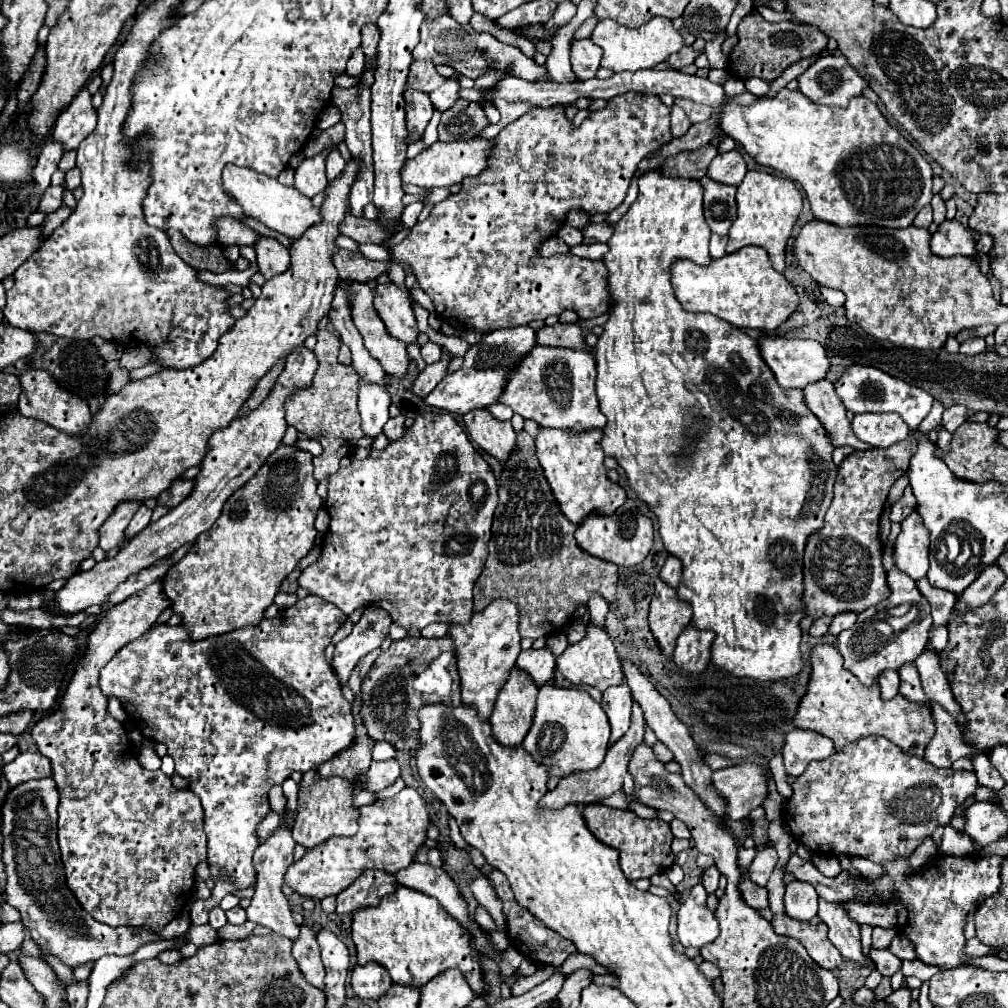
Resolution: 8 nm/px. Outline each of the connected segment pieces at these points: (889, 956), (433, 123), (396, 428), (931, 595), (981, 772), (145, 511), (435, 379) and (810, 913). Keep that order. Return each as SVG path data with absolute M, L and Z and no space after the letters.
M871 949L871 959L873 959L877 971L885 977L891 977L897 971L901 971L901 959L895 957L889 949Z
M434 109L433 116L428 126L426 127L422 140L424 142L424 150L428 149L433 143L438 140L438 131L437 127L440 122L441 112Z
M397 415L397 417L389 419L389 421L385 423L383 435L385 435L389 441L399 439L399 437L405 433L405 425L403 425L403 421L405 421L405 417L403 417L403 415Z
M919 579L917 581L919 591L923 593L923 597L929 601L931 605L931 615L933 615L933 625L947 625L949 623L949 615L951 609L955 605L955 595L945 591L945 589L937 589L933 585L929 585L927 579Z
M973 749L973 751L975 751L975 757L971 761L975 765L975 775L979 779L979 785L989 787L989 789L1003 789L1005 787L1005 779L997 773L997 769L989 761L989 757L985 753L977 751L977 749Z
M141 505L141 507L139 507L139 511L135 513L135 517L131 519L129 527L125 529L125 537L127 537L127 539L133 539L135 535L139 535L139 533L141 533L141 531L143 531L143 529L149 525L151 515L153 515L153 511L151 511L149 507Z
M443 349L443 359L433 365L427 365L427 369L423 373L419 373L419 377L413 381L413 393L417 397L427 397L435 389L435 385L445 377L449 359L451 359L451 355Z
M791 881L785 887L785 913L797 921L809 921L817 915L819 895L813 885Z

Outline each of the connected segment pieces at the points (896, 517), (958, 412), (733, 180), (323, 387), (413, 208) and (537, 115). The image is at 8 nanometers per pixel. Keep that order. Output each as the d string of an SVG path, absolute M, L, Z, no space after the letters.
M907 487L905 493L903 493L903 497L891 507L891 515L889 517L891 517L891 521L903 521L913 511L915 511L915 507L913 507L913 491Z
M955 405L955 407L949 407L949 409L945 409L945 413L943 413L943 421L941 421L941 425L949 431L949 433L953 433L961 423L965 423L967 421L967 409L965 407L959 407L959 405Z
M731 149L727 153L719 153L707 171L707 177L713 181L723 181L727 185L739 185L741 179L747 173L747 165L743 161L743 155L737 149Z
M317 331L317 345L313 353L317 355L319 367L317 373L307 389L299 389L285 401L285 421L287 425L293 425L299 433L309 435L309 439L315 439L321 443L323 453L319 457L313 457L315 465L315 481L321 483L329 475L337 473L339 461L343 457L353 455L357 441L365 435L361 429L361 419L357 413L357 371L352 366L341 365L337 361L341 341L331 331Z
M411 203L411 205L407 205L403 209L403 215L401 215L403 227L413 227L417 223L417 217L419 217L421 209L423 209L423 203Z
M623 93L621 97L613 97L607 107L593 111L579 129L573 129L571 121L565 119L561 105L531 109L497 135L489 167L477 177L467 177L463 191L437 203L423 223L417 223L399 245L389 249L389 255L395 263L407 263L411 267L421 289L431 297L437 315L447 321L457 321L463 329L475 327L489 333L501 327L547 319L565 309L573 309L579 319L599 317L609 311L605 265L575 255L543 259L537 253L537 245L559 231L565 213L571 209L595 215L619 207L627 195L631 177L637 173L639 161L657 153L671 139L669 107L657 95Z

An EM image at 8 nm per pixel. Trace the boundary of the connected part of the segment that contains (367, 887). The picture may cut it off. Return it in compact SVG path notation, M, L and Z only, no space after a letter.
M365 871L357 883L337 895L337 913L351 915L357 909L377 907L379 901L399 887L397 879L383 871Z

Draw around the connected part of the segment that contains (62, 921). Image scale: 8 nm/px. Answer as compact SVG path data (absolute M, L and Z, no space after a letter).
M47 777L11 787L1 809L3 861L7 873L5 899L21 913L21 921L31 931L39 949L75 969L103 955L131 955L145 943L161 941L163 937L149 929L109 927L81 909L65 883L65 869L57 845L57 805L59 793L55 781Z

